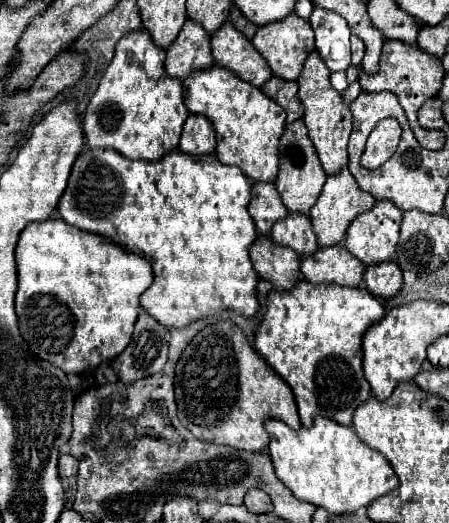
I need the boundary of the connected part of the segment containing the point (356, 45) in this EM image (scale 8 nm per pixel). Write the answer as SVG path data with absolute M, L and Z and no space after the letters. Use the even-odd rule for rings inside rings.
M351 34L351 50L353 50L353 66L357 66L359 72L363 72L363 70L361 70L361 60L363 60L363 42L361 42L355 34Z

